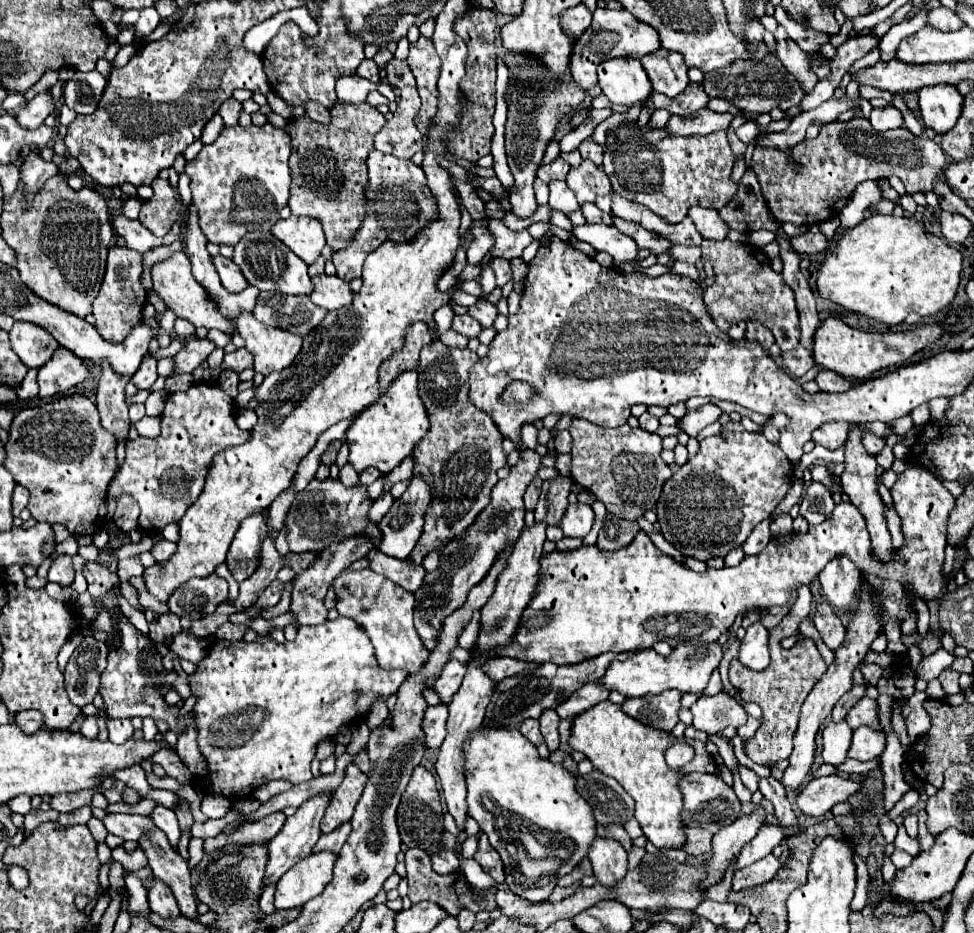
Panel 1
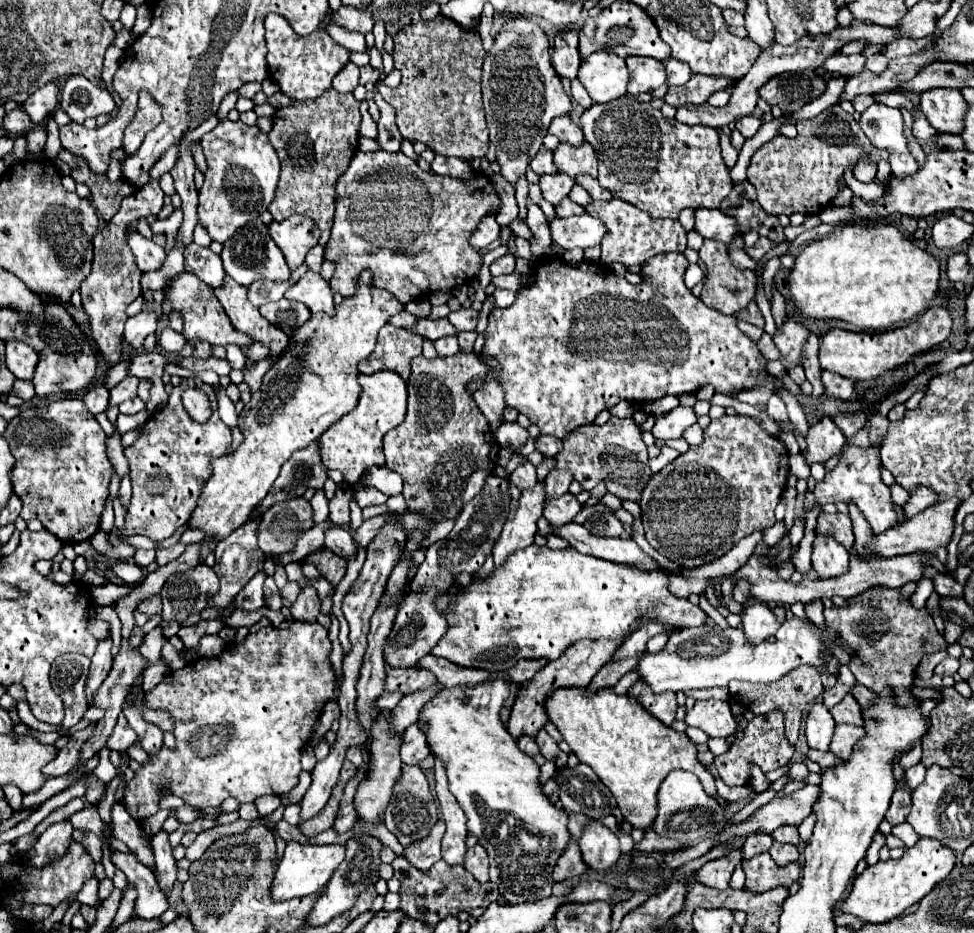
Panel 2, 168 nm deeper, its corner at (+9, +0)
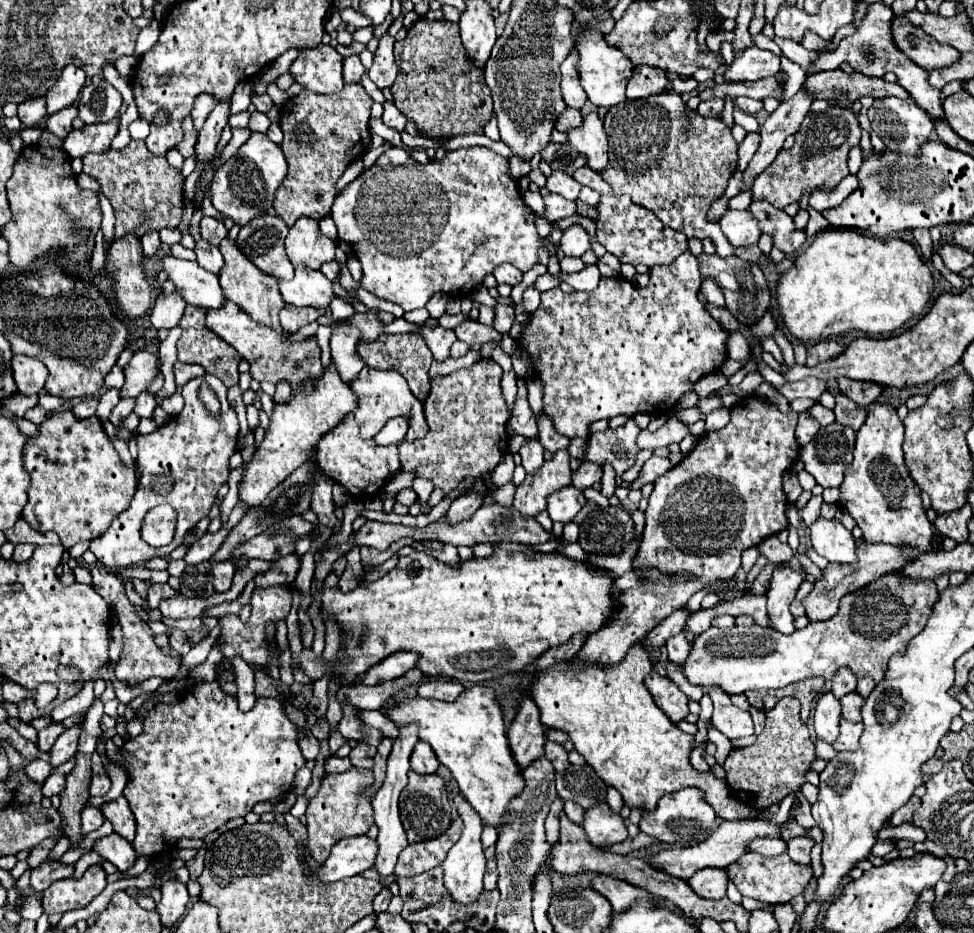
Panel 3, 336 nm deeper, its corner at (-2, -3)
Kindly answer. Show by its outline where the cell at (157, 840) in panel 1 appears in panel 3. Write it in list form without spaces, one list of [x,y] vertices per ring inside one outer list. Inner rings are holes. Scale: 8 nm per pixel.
[[[119,796],[117,800],[111,800],[111,802],[105,802],[99,806],[99,810],[103,812],[103,816],[113,824],[113,830],[123,836],[125,840],[133,842],[135,840],[135,818],[131,814],[131,808],[129,808],[129,802]]]

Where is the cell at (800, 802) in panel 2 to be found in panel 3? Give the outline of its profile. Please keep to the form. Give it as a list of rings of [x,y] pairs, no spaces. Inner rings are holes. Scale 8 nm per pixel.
[[[749,818],[739,820],[739,822],[721,822],[721,826],[717,830],[713,830],[707,840],[703,840],[695,846],[685,846],[685,848],[665,848],[665,850],[657,852],[649,860],[649,864],[675,878],[687,880],[697,870],[703,870],[703,868],[727,868],[731,862],[735,862],[737,858],[741,858],[747,852],[747,844],[757,836],[779,838],[779,826],[771,824],[771,822],[763,822],[763,820],[749,820]]]

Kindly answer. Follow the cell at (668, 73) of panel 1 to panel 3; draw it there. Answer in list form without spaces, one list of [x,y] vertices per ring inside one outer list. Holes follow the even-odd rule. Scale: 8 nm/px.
[[[637,66],[627,84],[625,96],[629,100],[647,98],[651,94],[657,94],[659,90],[665,90],[667,84],[669,84],[669,80],[663,70],[655,70],[653,66]]]

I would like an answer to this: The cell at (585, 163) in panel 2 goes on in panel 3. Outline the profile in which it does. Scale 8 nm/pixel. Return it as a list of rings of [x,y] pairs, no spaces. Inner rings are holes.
[[[597,112],[583,116],[581,126],[567,130],[569,144],[587,156],[587,166],[593,170],[603,170],[607,166],[607,134],[603,128],[603,118]]]

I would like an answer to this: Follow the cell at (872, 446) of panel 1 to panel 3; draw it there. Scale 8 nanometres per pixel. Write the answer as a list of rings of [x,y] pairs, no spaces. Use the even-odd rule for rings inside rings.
[[[837,396],[835,416],[837,416],[839,424],[845,424],[845,426],[851,426],[853,430],[859,430],[863,426],[863,422],[867,420],[867,410],[861,408],[859,404],[855,404],[853,400],[849,400],[847,396]]]

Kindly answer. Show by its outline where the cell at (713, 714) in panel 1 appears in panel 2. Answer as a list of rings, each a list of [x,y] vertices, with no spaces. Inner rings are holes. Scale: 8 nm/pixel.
[[[696,701],[692,709],[686,711],[688,725],[702,729],[710,737],[728,737],[736,731],[736,721],[732,717],[730,705],[726,701]]]

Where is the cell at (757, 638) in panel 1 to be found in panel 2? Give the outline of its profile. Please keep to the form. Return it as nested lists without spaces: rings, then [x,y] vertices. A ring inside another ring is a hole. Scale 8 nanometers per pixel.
[[[758,603],[742,613],[742,629],[750,647],[756,647],[756,643],[762,643],[766,637],[774,635],[778,625],[780,623],[776,621],[774,613],[766,605]]]

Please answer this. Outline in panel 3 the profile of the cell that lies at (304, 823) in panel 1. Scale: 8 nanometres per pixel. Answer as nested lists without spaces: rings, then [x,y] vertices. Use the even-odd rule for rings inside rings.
[[[333,755],[325,762],[325,772],[327,772],[327,774],[345,772],[345,770],[349,770],[349,768],[351,768],[351,760],[349,760],[349,758],[339,758]]]

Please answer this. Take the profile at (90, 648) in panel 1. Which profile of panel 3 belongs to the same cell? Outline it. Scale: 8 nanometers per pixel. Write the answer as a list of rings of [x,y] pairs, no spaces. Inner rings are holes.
[[[73,726],[73,728],[63,732],[55,740],[55,744],[49,750],[49,764],[51,764],[51,768],[61,766],[63,762],[67,762],[67,760],[71,760],[75,756],[77,740],[79,740],[79,730],[81,730],[81,726]]]

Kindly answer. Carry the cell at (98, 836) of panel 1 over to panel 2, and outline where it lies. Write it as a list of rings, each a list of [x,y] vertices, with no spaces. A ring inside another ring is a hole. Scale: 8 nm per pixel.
[[[74,830],[72,838],[81,843],[84,849],[90,853],[94,863],[101,862],[103,856],[102,842],[97,835],[90,832],[84,833],[79,830]]]

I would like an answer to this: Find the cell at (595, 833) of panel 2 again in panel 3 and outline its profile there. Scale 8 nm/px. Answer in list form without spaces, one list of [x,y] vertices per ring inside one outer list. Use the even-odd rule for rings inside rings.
[[[597,802],[595,806],[585,810],[583,828],[589,840],[599,848],[607,848],[627,838],[627,826],[623,818],[615,814],[607,802]]]

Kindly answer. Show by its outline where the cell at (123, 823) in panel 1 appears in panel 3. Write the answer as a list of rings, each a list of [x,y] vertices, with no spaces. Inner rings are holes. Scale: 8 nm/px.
[[[85,806],[83,814],[81,814],[81,830],[83,834],[89,834],[93,830],[97,830],[103,824],[103,814],[99,814],[99,808],[95,806]]]

